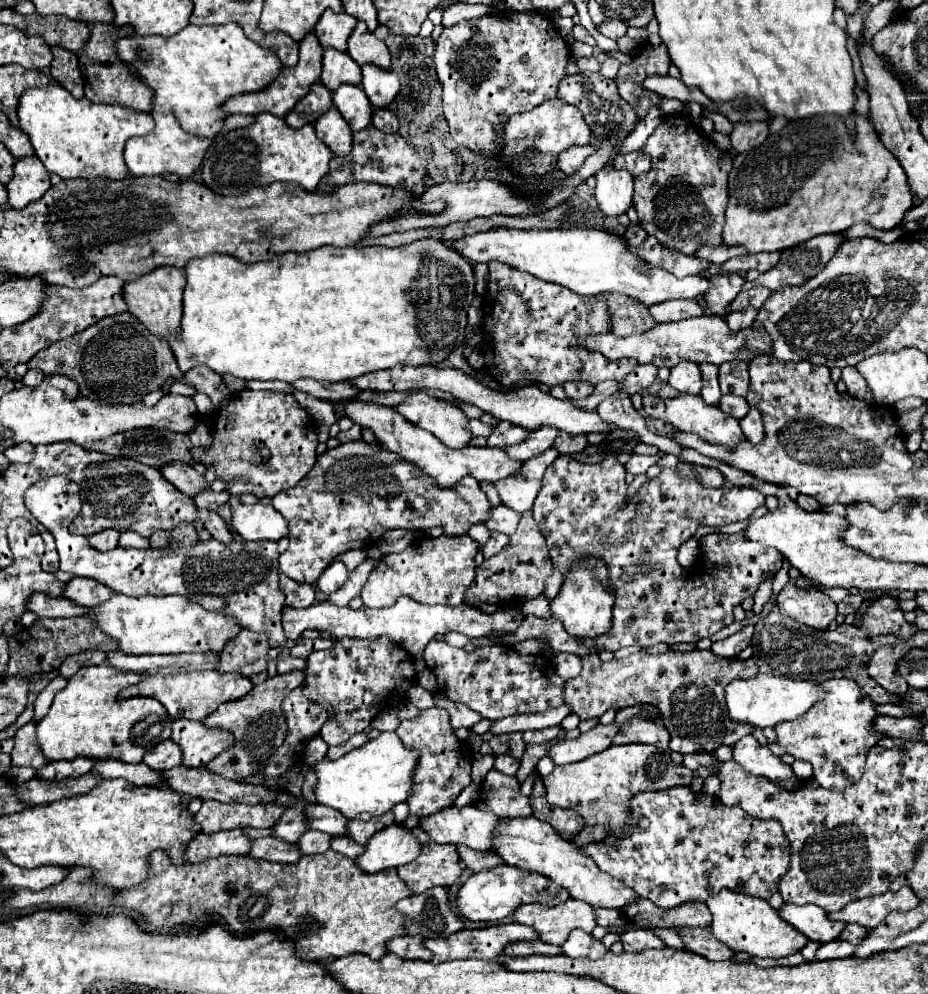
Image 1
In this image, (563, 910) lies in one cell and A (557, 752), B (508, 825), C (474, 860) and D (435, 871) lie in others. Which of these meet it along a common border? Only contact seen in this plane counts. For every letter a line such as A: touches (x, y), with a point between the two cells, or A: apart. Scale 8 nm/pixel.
A: apart
B: touches (582, 900)
C: apart
D: apart

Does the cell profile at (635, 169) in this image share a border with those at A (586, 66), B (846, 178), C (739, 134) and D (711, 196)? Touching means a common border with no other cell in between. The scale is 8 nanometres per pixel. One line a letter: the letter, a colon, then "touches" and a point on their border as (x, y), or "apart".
A: apart
B: apart
C: apart
D: touches (650, 163)

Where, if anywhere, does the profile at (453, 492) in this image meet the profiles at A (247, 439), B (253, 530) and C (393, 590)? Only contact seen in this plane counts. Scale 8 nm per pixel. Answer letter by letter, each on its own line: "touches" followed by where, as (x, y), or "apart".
A: touches (299, 482)
B: touches (282, 516)
C: touches (454, 534)

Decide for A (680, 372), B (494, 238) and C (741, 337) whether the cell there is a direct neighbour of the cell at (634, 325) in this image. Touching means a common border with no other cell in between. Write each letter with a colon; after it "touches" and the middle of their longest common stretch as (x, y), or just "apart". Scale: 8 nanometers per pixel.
A: apart
B: touches (628, 296)
C: touches (634, 333)

